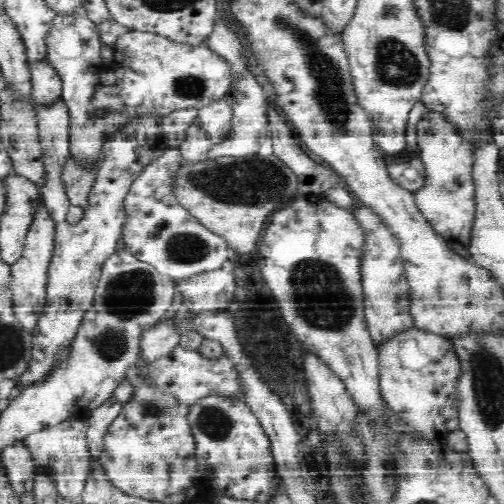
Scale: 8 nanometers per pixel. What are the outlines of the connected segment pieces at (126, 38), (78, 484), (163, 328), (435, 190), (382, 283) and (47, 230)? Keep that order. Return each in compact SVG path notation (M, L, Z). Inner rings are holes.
M132 30L117 38L113 46L113 55L114 60L108 67L112 68L116 76L116 82L113 85L115 96L118 97L119 104L121 104L119 114L121 114L122 126L147 118L160 127L161 122L170 114L186 109L204 108L227 95L231 89L230 64L202 42L194 46L161 34Z
M70 420L42 431L27 433L20 441L30 451L37 476L50 477L51 484L54 484L54 490L58 496L73 503L80 500L84 482L86 482L86 474L90 470L88 466L92 459L87 446L86 431L85 421Z
M172 320L168 323L158 323L146 330L141 338L141 356L152 362L168 354L178 345L178 332Z
M425 112L417 124L417 146L420 150L418 158L422 161L423 182L412 192L416 206L432 228L446 239L452 250L461 256L470 257L473 226L477 218L474 153L470 145L466 145L466 141L458 136L455 128L451 128L438 114L430 112Z
M358 205L353 213L368 230L365 257L362 259L362 283L365 299L365 320L372 341L378 350L394 337L416 329L411 313L410 288L400 255L400 245L394 235L382 224L382 221L364 205Z
M42 206L38 209L36 221L33 222L25 240L25 247L20 259L11 265L12 278L9 284L9 290L12 300L12 312L20 327L27 332L32 332L36 328L42 312L45 310L45 299L48 285L48 272L50 262L54 256L55 228L56 224L52 217L46 213Z

